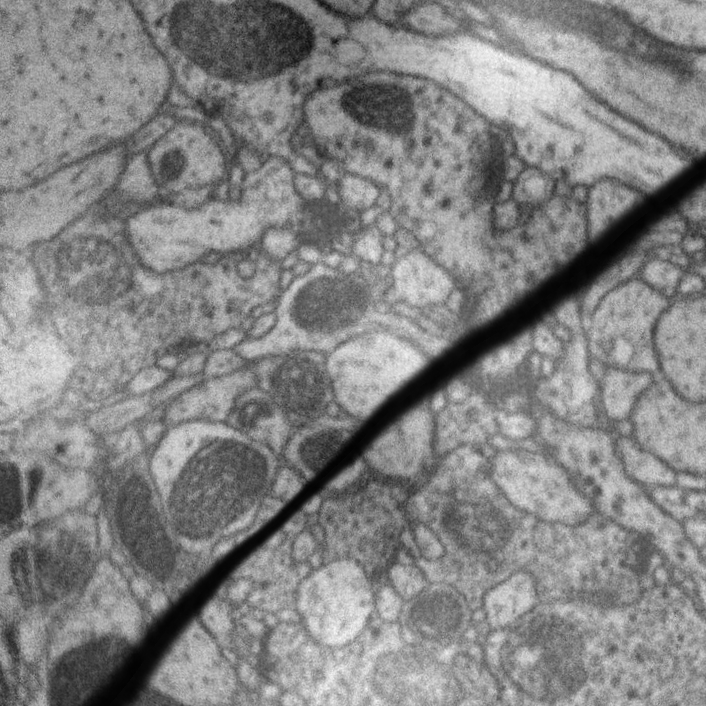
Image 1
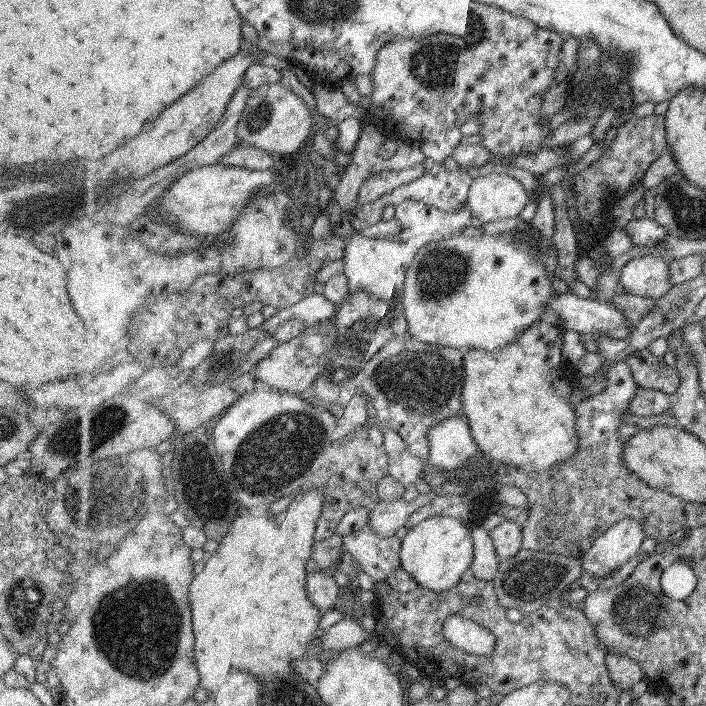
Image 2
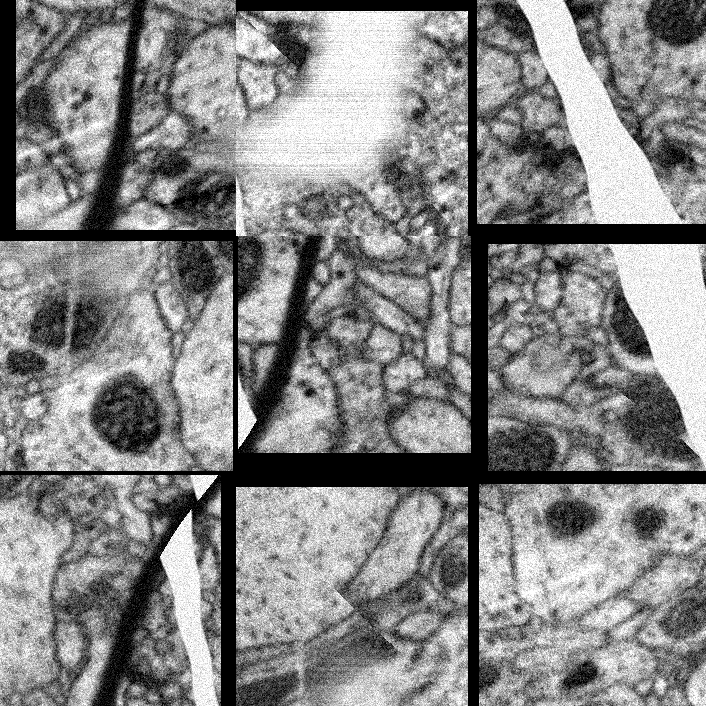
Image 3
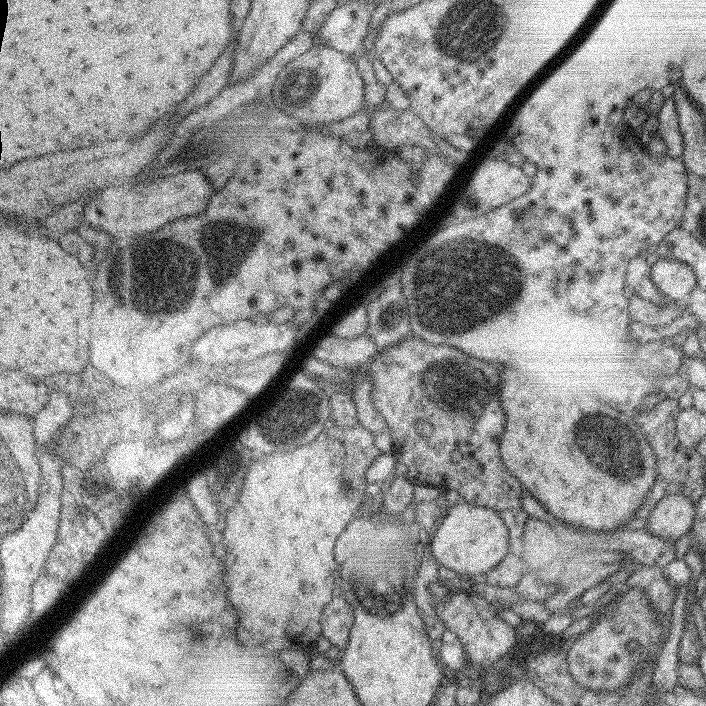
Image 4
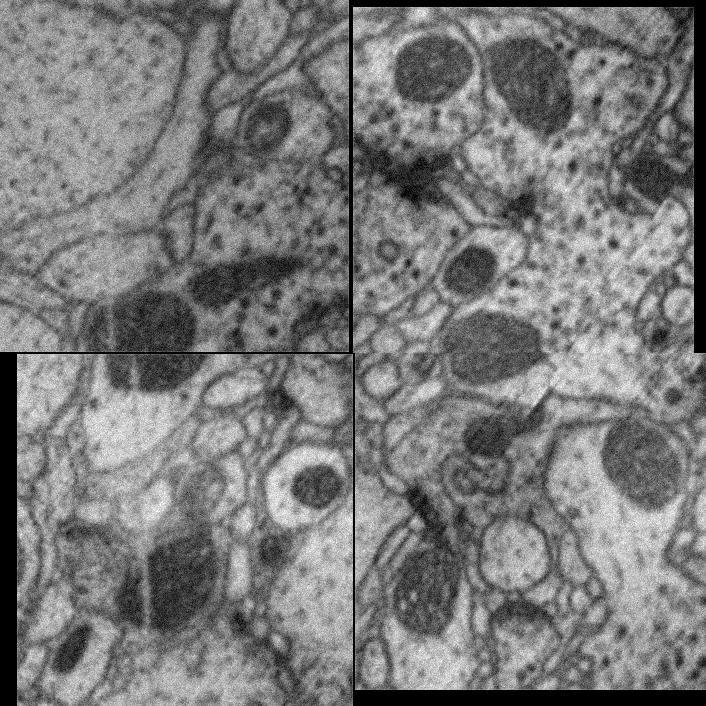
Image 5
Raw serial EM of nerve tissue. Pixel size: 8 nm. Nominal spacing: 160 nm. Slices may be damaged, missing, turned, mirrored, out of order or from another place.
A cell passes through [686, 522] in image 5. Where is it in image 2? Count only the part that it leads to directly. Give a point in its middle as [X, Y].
[573, 504]

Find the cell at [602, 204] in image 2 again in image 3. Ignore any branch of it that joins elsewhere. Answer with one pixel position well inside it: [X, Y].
[145, 113]

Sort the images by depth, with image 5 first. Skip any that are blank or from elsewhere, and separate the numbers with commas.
5, 4, 3, 2, 1

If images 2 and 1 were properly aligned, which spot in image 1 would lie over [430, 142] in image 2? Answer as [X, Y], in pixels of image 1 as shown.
[359, 178]

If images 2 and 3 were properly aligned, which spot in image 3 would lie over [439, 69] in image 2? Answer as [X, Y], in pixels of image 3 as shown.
[683, 29]

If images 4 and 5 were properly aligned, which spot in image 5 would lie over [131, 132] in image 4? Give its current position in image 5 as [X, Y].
[108, 190]

